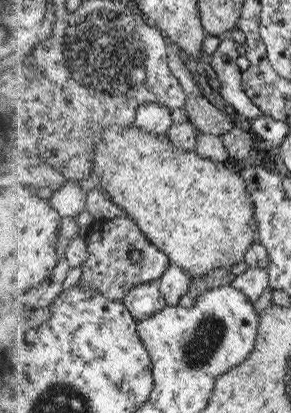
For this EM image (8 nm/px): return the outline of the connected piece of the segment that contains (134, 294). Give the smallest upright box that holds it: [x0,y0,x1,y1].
[123,282,169,321]

